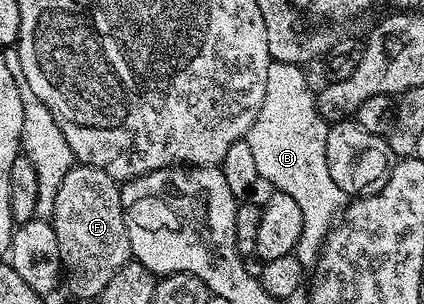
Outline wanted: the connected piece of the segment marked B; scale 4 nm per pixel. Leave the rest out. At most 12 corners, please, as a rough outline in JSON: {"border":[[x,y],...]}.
{"border":[[271,61],[246,139],[259,177],[295,199],[313,269],[348,202],[329,123],[301,65]]}

